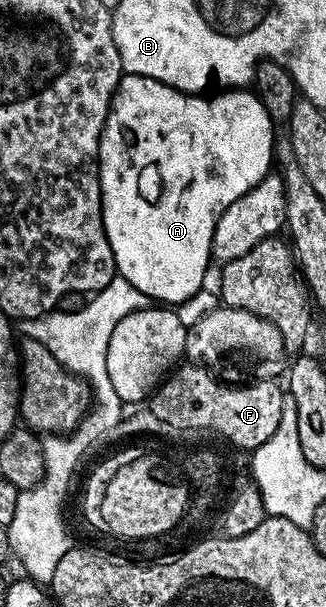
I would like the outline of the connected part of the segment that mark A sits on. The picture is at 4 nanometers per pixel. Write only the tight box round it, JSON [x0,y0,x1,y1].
[100,74,274,304]

